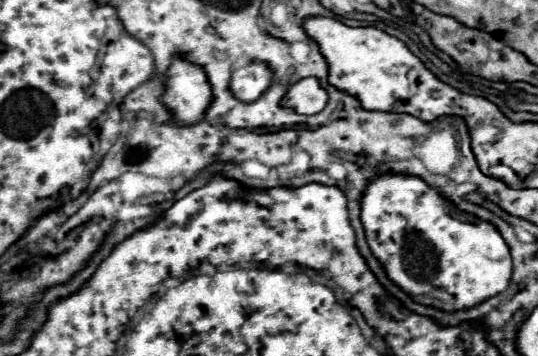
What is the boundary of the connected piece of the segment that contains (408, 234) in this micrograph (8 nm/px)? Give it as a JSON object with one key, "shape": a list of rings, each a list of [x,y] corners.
{"shape":[[[382,174],[372,180],[362,196],[362,224],[366,242],[388,278],[404,292],[424,292],[422,296],[412,296],[418,304],[444,312],[466,310],[503,292],[511,281],[510,250],[500,232],[490,222],[480,222],[478,218],[460,212],[452,202],[442,198],[438,190],[416,176]]]}

